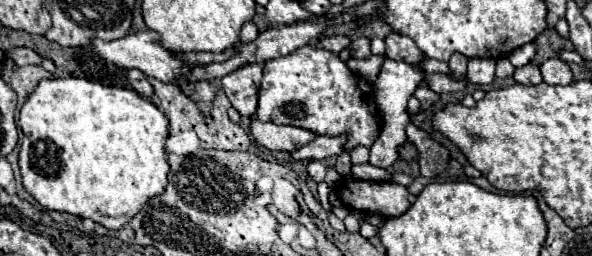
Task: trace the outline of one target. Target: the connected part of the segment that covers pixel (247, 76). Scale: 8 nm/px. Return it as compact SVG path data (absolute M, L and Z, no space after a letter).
M244 64L220 80L224 94L240 116L252 116L258 104L258 88L262 80L260 64Z

